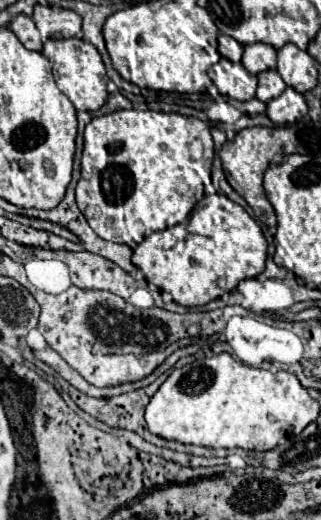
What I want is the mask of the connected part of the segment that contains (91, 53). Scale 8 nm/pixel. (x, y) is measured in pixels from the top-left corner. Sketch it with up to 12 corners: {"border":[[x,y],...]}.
{"border":[[48,39],[58,89],[78,111],[106,103],[102,57],[84,39]]}

